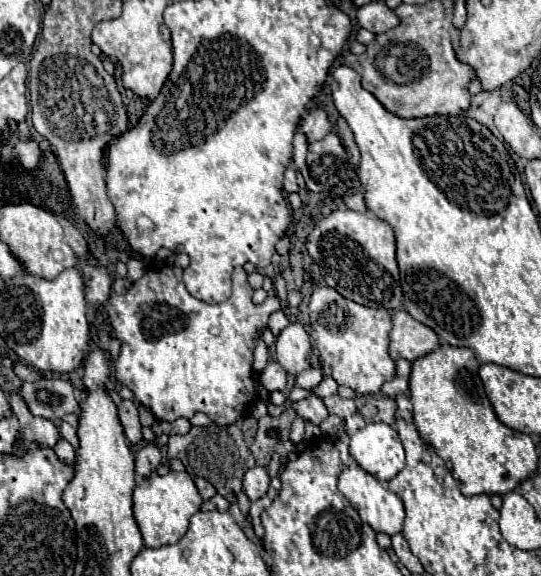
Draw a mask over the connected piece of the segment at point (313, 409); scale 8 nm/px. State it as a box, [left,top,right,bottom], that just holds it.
[290,396,328,426]

